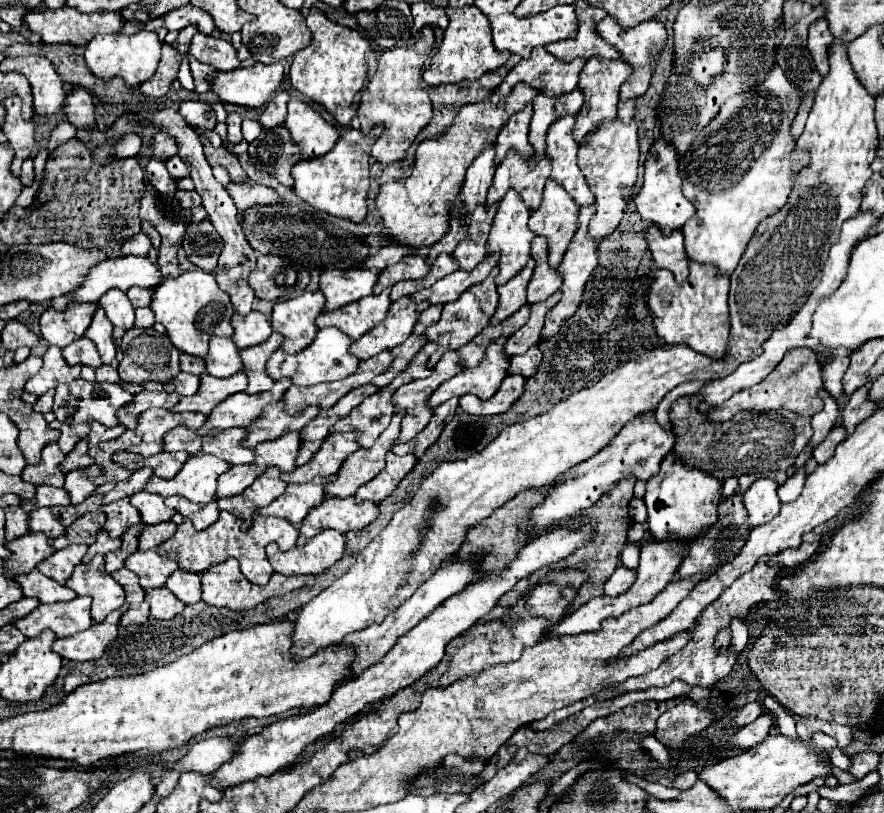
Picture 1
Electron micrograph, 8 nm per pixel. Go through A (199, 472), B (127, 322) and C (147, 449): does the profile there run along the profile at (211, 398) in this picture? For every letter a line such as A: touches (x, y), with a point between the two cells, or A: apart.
A: apart
B: apart
C: touches (190, 411)

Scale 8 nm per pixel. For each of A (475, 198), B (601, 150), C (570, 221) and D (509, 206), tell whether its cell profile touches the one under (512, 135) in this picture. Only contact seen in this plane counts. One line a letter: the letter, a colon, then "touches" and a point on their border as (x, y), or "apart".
A: touches (495, 153)
B: apart
C: apart
D: apart

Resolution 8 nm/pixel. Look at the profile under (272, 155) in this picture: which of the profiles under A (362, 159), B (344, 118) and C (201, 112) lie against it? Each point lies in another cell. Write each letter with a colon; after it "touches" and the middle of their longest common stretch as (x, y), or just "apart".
A: touches (290, 171)
B: apart
C: apart

